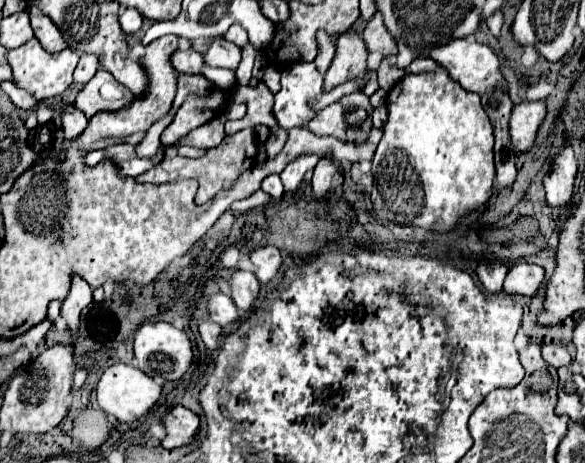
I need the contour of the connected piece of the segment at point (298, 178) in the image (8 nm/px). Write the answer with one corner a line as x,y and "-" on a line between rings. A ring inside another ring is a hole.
306,154
306,156
296,158
294,162
290,162
290,166
286,166
280,172
284,190
286,192
296,192
302,186
302,182
304,182
304,174
314,170
316,164
318,164
318,156
314,156
314,154

